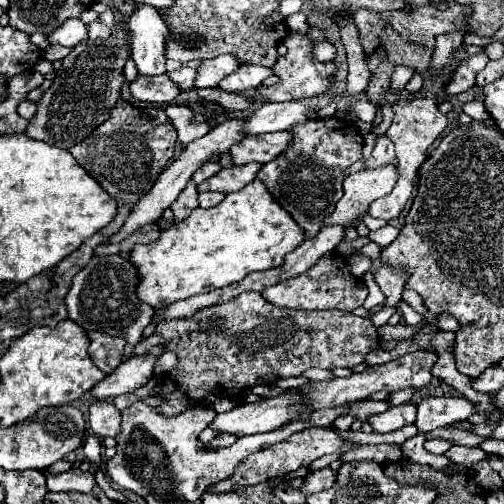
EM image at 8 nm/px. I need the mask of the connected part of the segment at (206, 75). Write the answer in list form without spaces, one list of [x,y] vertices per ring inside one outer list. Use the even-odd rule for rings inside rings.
[[[217,56],[211,60],[203,60],[203,64],[199,66],[199,80],[195,80],[197,88],[213,88],[219,86],[219,82],[237,72],[237,68],[241,66],[241,60],[237,60],[235,56]]]

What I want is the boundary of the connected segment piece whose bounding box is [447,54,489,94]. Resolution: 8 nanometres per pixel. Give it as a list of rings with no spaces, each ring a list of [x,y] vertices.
[[[475,54],[475,56],[467,56],[459,68],[455,70],[449,86],[447,86],[447,92],[449,94],[461,94],[461,92],[467,92],[467,90],[473,90],[475,86],[475,66],[485,66],[485,60],[487,54]]]

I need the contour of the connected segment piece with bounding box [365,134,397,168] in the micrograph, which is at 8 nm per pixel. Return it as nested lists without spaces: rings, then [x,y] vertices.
[[[377,134],[373,154],[371,154],[371,158],[365,162],[365,168],[383,166],[383,162],[393,162],[393,164],[397,164],[397,158],[395,158],[393,142],[387,138],[387,134]]]

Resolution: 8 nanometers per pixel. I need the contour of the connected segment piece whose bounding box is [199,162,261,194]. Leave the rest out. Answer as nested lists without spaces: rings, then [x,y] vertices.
[[[251,162],[251,164],[245,164],[245,166],[221,168],[219,174],[215,174],[209,180],[205,180],[203,184],[199,184],[199,192],[205,192],[205,190],[223,192],[223,194],[237,192],[257,178],[259,168],[261,168],[259,162]]]

